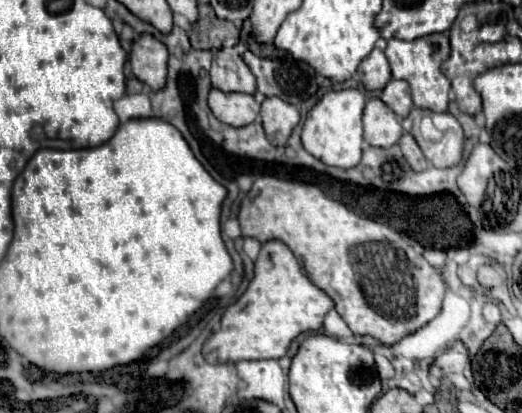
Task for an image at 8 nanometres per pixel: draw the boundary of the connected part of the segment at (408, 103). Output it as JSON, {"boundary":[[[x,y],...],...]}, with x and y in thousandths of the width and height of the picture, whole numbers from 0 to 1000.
{"boundary":[[[749,191],[749,196],[741,201],[741,211],[734,215],[730,240],[734,240],[734,249],[745,254],[745,264],[753,264],[757,278],[764,278],[764,283],[780,283],[784,269],[791,264],[791,245],[787,245],[787,225],[784,225],[784,201],[780,201],[780,196]]]}

